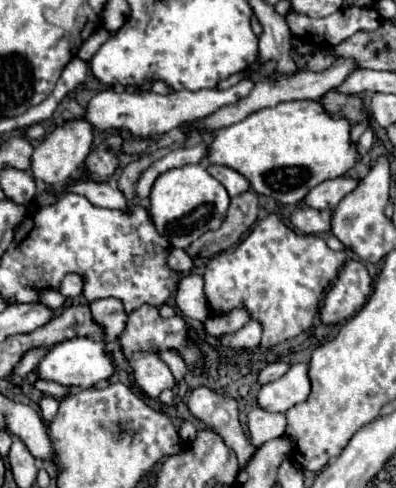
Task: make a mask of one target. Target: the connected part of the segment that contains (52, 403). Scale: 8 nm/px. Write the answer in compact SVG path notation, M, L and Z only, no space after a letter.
M44 396L44 398L40 400L40 410L42 410L42 418L44 418L46 422L50 422L50 420L54 418L56 410L58 410L58 400L52 398L52 396Z

